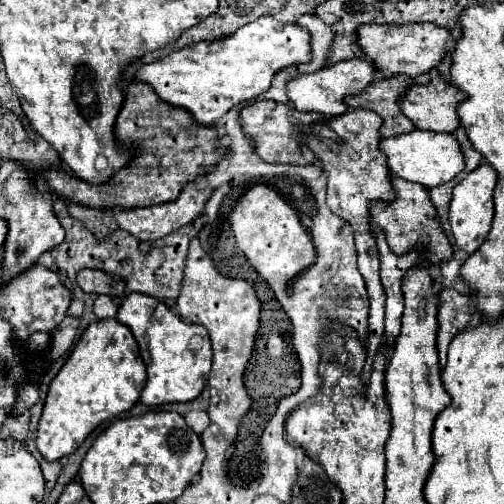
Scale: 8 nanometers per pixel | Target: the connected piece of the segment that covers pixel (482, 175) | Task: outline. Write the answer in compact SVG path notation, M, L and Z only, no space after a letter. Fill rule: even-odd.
M480 163L472 173L468 173L452 191L450 201L450 227L454 241L458 249L472 255L488 237L492 215L494 215L494 203L492 203L492 191L496 187L496 169L488 163Z

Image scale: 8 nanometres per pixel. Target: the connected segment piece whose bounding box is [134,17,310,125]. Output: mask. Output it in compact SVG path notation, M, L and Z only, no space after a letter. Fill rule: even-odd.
M260 17L230 37L198 41L172 51L166 59L142 65L134 79L148 83L162 101L186 109L196 123L214 125L230 107L262 95L270 87L276 71L306 61L310 61L308 31L294 23L284 25L272 17Z

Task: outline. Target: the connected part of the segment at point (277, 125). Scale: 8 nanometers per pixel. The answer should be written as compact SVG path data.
M254 101L240 111L240 125L244 129L244 135L250 139L252 147L256 149L256 155L264 159L266 163L296 163L296 165L308 165L316 161L314 153L308 149L308 145L300 139L300 127L308 123L324 121L322 115L316 113L300 113L290 103L276 103L276 101Z

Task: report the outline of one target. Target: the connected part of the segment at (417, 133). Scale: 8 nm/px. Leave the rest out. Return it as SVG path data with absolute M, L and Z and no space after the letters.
M414 129L402 135L394 135L380 141L380 151L386 155L390 173L420 183L424 187L436 187L442 183L448 183L464 169L464 157L458 147L458 141L450 133L434 133L434 131L422 131Z

